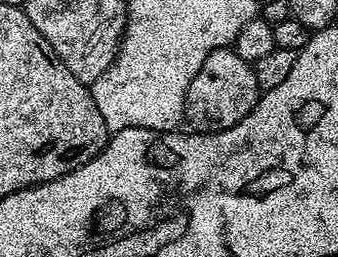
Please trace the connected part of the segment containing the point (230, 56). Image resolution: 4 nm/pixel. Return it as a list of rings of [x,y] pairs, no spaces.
[[[216,47],[203,61],[199,73],[195,73],[191,85],[187,85],[185,98],[184,122],[190,123],[192,130],[197,133],[222,131],[247,117],[257,104],[259,92],[253,64],[243,61],[239,53],[232,47]]]

